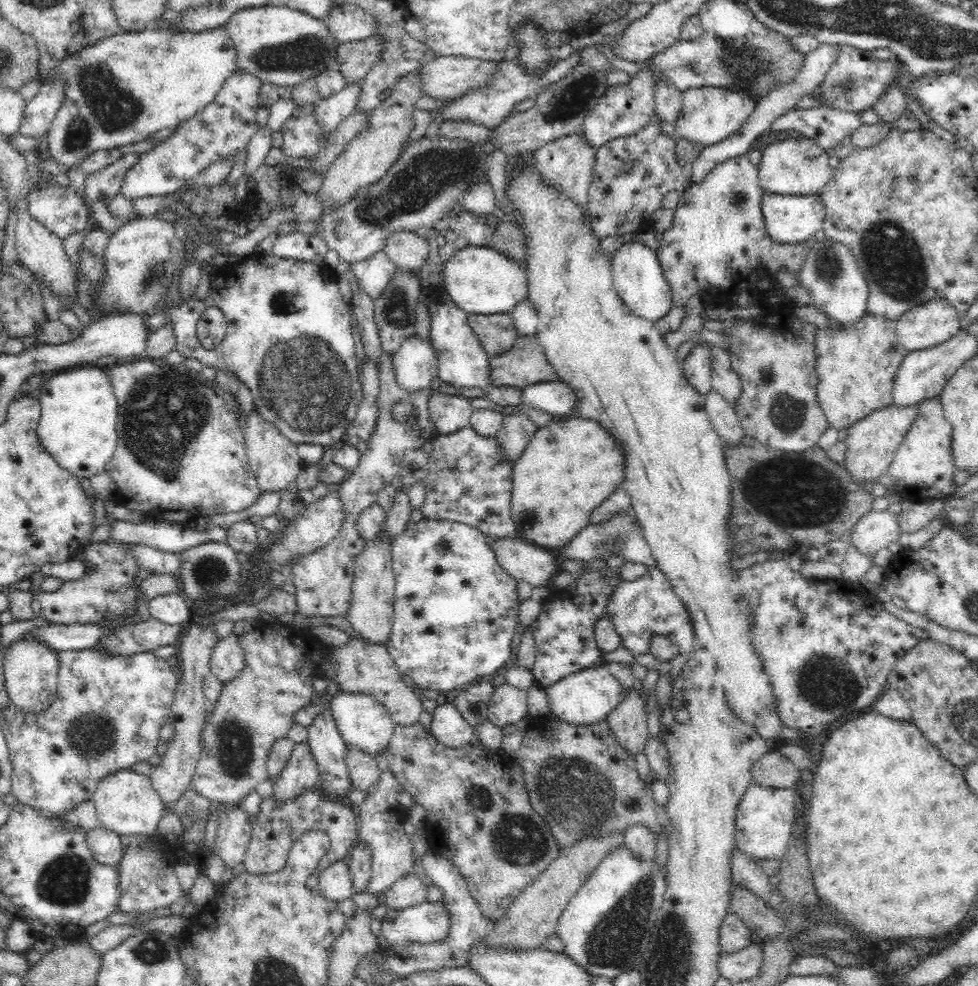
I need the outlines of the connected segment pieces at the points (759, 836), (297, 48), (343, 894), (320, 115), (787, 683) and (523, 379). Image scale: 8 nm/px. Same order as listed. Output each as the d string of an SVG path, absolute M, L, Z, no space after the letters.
M750 783L738 804L735 820L735 844L747 855L758 859L783 860L797 815L799 794L796 787L774 788Z
M272 5L244 8L235 12L226 21L225 31L230 41L234 42L236 67L240 71L256 76L262 82L272 82L279 88L292 88L304 80L315 79L326 68L338 68L336 48L339 43L330 37L330 31L323 23L323 19L318 20L298 9Z
M346 860L330 864L319 874L318 891L328 900L340 902L352 896L352 879Z
M347 84L340 92L336 92L330 98L321 99L315 106L317 122L324 133L333 131L351 113L355 112L358 105L358 94L361 91L361 84Z
M768 559L763 564L754 564L749 568L740 569L737 572L738 585L740 585L740 597L748 605L751 614L751 625L748 629L748 640L754 648L756 655L760 657L765 677L771 684L771 691L775 698L775 712L777 712L782 724L786 727L795 728L800 736L794 741L804 748L808 748L828 724L836 720L853 717L869 710L876 698L885 691L888 684L888 674L895 668L896 662L901 660L912 648L922 640L928 639L928 633L924 629L912 626L891 612L888 612L880 603L875 603L865 588L840 579L830 579L829 582L810 582L802 576L798 570L792 570L783 560Z
M535 334L518 336L512 348L489 357L488 362L490 385L523 389L531 384L557 380Z

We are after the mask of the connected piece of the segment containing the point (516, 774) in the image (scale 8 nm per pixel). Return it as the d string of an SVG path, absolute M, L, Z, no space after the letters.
M416 721L410 726L395 725L395 729L391 739L389 740L386 750L383 752L383 756L387 758L389 764L389 770L393 772L393 775L397 778L398 784L401 786L404 792L407 792L412 796L413 803L420 804L425 811L425 818L428 823L428 833L429 833L429 846L430 850L434 851L436 854L447 858L452 865L454 865L460 875L464 877L467 887L469 888L470 895L478 903L478 907L482 911L482 914L489 918L492 922L498 922L504 918L506 910L510 908L510 904L520 896L520 893L530 886L541 872L546 870L548 864L550 864L558 855L560 847L558 847L558 841L554 839L552 831L548 824L544 822L544 818L540 814L536 814L536 810L532 808L529 800L529 792L526 791L525 785L525 771L521 770L520 763L517 764L517 759L508 758L506 756L506 751L502 752L502 749L489 749L483 746L468 744L463 747L450 748L442 743L439 743L430 730L424 728L420 721Z

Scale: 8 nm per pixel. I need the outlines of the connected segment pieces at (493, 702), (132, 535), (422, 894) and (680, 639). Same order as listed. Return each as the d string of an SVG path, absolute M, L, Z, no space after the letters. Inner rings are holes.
M510 682L495 687L488 703L488 720L498 727L520 722L527 715L528 693Z
M124 520L112 521L110 537L130 545L146 545L167 553L182 553L208 542L226 543L226 530L212 526L209 530L198 531L190 525L182 527L174 522L141 521L140 524Z
M412 872L399 878L385 890L385 904L393 909L403 909L426 902L428 887Z
M650 567L638 580L623 581L608 600L605 614L612 619L616 631L622 637L624 647L634 655L636 663L645 666L648 670L656 670L658 674L669 674L672 684L673 679L684 669L684 664L687 664L692 654L694 631L686 605L673 592L664 573L658 567ZM654 634L665 636L676 643L679 648L678 656L668 661L655 658L648 648L648 640Z

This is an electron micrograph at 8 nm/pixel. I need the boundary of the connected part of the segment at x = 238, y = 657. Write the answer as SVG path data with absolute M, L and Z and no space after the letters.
M231 633L222 639L218 639L213 648L209 670L222 684L235 679L244 670L244 649L238 642L239 636Z

